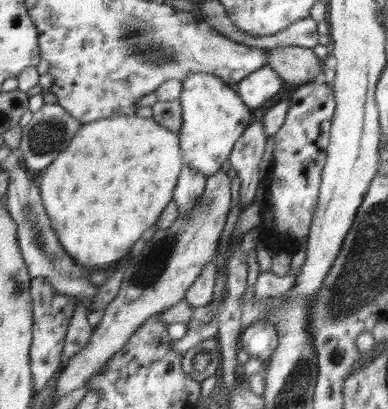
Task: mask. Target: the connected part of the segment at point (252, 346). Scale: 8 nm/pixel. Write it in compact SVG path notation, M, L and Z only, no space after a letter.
M268 321L254 322L243 330L239 339L240 347L250 358L262 358L268 361L278 346L279 335L276 328Z

